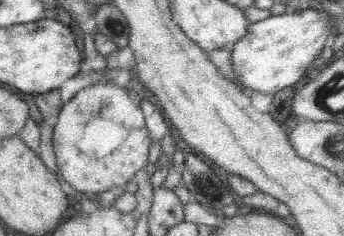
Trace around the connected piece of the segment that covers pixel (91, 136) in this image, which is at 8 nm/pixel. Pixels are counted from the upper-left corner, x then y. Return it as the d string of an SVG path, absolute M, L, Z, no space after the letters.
M99 81L79 90L61 107L53 129L56 165L63 180L83 194L125 187L148 163L152 139L143 122L140 103L130 98L127 88Z

